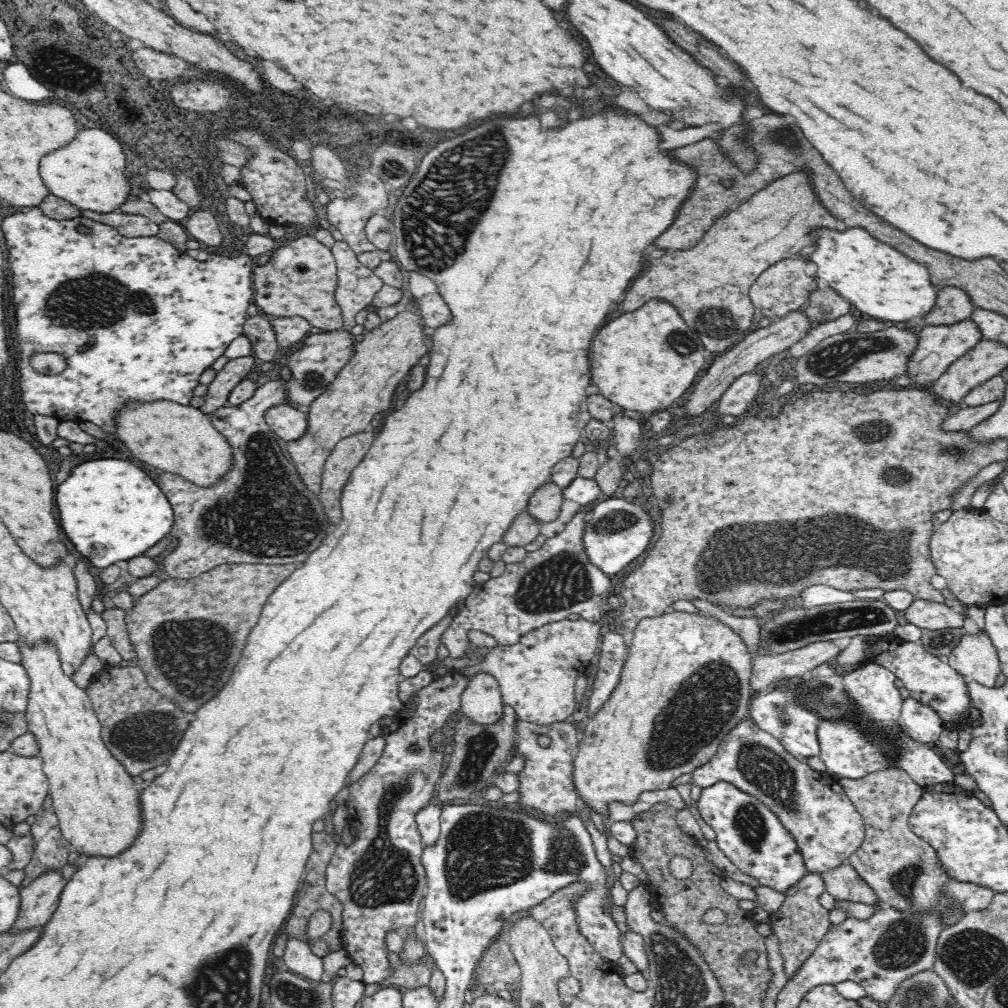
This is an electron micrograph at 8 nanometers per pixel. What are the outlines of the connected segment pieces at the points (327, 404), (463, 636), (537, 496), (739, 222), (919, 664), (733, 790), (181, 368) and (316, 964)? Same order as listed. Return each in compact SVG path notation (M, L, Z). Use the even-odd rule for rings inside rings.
M402 311L396 318L381 323L375 329L364 334L364 339L357 342L352 358L338 371L335 379L326 387L326 390L317 396L307 407L306 414L307 427L304 434L293 441L283 442L283 447L290 454L292 464L297 470L298 476L302 484L312 493L320 492L321 474L323 464L326 462L328 455L334 450L334 447L340 440L354 436L358 432L364 432L371 428L370 422L374 419L374 415L385 412L390 407L392 402L392 394L398 383L406 374L410 372L413 365L416 365L418 360L426 354L426 336L422 333L422 329L416 321L420 316L412 311Z
M583 508L575 513L571 520L564 524L563 530L547 538L538 550L529 552L522 562L507 564L500 576L490 577L488 581L480 585L476 584L469 596L456 606L457 616L452 619L446 632L442 634L440 643L448 649L449 656L459 658L466 654L470 646L467 632L472 629L494 637L498 645L511 646L518 644L526 634L533 632L536 628L550 624L550 622L561 622L572 614L592 623L598 623L601 620L601 614L605 609L602 606L602 596L609 593L608 588L612 586L612 582L610 577L592 563L586 554L584 539L582 539L586 530L586 511L587 509Z
M554 482L543 484L530 495L525 510L539 524L554 522L559 516L564 499L561 490Z
M794 172L756 192L744 204L716 219L714 226L698 240L690 250L672 250L660 258L660 264L644 272L626 292L622 310L630 312L646 304L650 298L662 298L672 302L684 320L704 332L706 336L718 336L722 332L724 316L720 310L728 310L740 328L740 338L755 325L756 308L752 306L748 292L768 268L786 258L796 257L802 248L818 242L816 230L836 230L835 219L816 199L805 172Z
M890 635L882 636L879 644L869 651L869 656L866 657L866 660L862 660L861 664L870 661L890 670L904 683L904 687L909 691L909 696L932 707L942 717L946 726L953 728L960 726L953 720L960 712L970 706L968 688L966 687L967 679L951 668L945 659L927 652L920 641L904 642Z
M718 781L702 789L696 804L700 818L714 829L718 848L738 869L758 879L760 885L788 894L791 886L807 873L798 841L782 825L776 812L758 797L730 782Z
M31 207L26 212L16 212L4 218L2 232L8 248L8 262L12 270L12 304L14 304L14 322L20 332L16 332L18 342L18 360L16 374L21 376L20 392L26 408L32 415L51 415L62 421L89 420L98 424L102 430L112 432L112 410L124 400L174 400L188 405L192 398L192 389L199 384L199 376L210 367L212 362L223 355L224 350L234 338L243 334L243 324L246 322L246 309L252 304L253 284L252 272L255 259L243 251L236 256L228 257L209 254L204 261L191 258L186 252L178 250L172 243L159 236L141 236L126 238L114 227L98 220L88 218L85 213L68 220L56 220L42 213L37 207ZM77 224L85 224L92 228L91 235L82 235L76 231Z
M290 938L283 954L283 960L293 972L313 982L321 982L323 968L322 958L314 955L307 943L300 938Z

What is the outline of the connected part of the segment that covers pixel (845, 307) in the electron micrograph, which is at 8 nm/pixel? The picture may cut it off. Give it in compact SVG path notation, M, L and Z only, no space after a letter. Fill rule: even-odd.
M814 287L800 310L816 324L831 321L850 312L850 303L832 287Z

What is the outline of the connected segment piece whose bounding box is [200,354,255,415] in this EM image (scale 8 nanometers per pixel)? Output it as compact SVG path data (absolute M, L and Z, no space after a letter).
M251 354L244 357L230 359L221 370L217 371L212 382L207 385L207 394L204 396L204 404L200 410L208 415L228 405L228 395L231 390L242 380L254 366L255 357Z

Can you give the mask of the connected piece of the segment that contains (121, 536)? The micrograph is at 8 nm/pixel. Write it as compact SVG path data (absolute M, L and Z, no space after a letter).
M100 458L76 464L70 470L70 476L60 486L56 486L56 506L62 532L72 542L72 546L96 568L109 567L116 560L140 556L144 550L148 550L152 544L166 536L174 520L168 500L152 482L152 478L136 464L120 458Z

